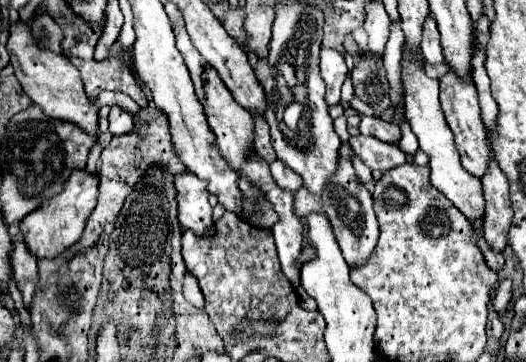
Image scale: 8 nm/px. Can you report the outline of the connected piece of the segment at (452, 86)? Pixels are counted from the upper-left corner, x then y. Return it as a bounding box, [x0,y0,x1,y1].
[441,70,489,176]

